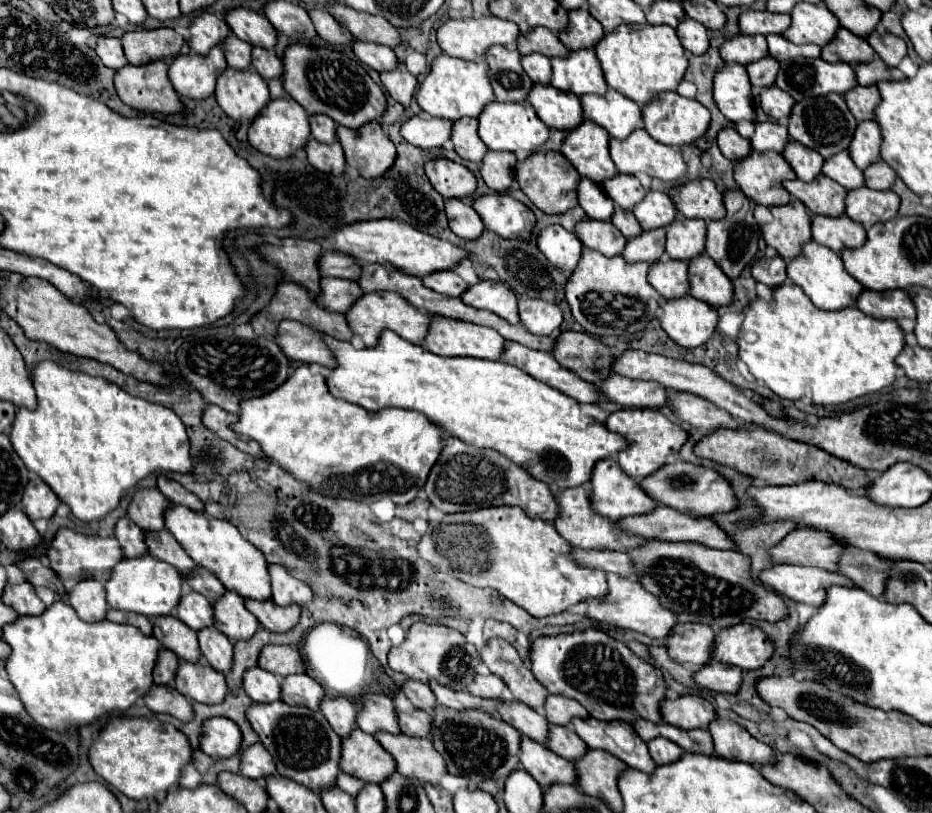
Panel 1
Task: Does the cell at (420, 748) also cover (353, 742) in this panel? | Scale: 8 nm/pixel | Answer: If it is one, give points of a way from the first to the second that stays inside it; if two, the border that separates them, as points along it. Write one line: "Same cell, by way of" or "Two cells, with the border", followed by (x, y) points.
Two cells, with the border (374, 735), (374, 737), (377, 739), (377, 742), (380, 743), (380, 745), (392, 756), (392, 759), (394, 759), (394, 761), (396, 762), (396, 772)

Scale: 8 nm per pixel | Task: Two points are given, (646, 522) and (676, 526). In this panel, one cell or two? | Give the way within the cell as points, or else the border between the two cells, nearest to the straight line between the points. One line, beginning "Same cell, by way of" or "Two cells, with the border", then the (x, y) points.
Same cell, by way of (661, 520)

